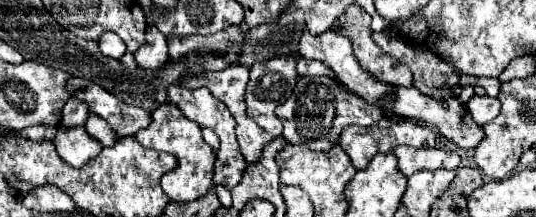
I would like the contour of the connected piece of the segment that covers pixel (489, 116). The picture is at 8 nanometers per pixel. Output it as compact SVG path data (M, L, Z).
M473 96L467 102L467 110L473 116L475 124L483 128L487 122L491 122L499 114L501 102L497 98L491 98L491 96Z

